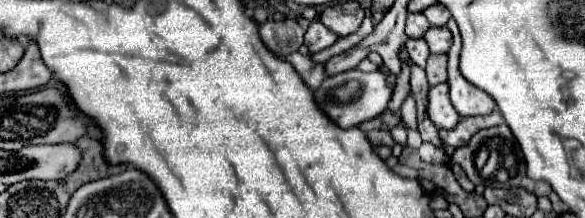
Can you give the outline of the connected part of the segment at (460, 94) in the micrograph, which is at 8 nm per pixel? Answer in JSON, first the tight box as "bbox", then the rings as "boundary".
{"bbox":[448,23,496,117],"boundary":[[[450,23],[450,29],[454,31],[454,41],[448,53],[448,85],[450,85],[450,101],[454,109],[462,117],[470,117],[474,113],[488,115],[496,111],[496,103],[478,87],[468,83],[462,73],[458,71],[458,53],[460,53],[460,35],[454,29],[454,23]]]}

